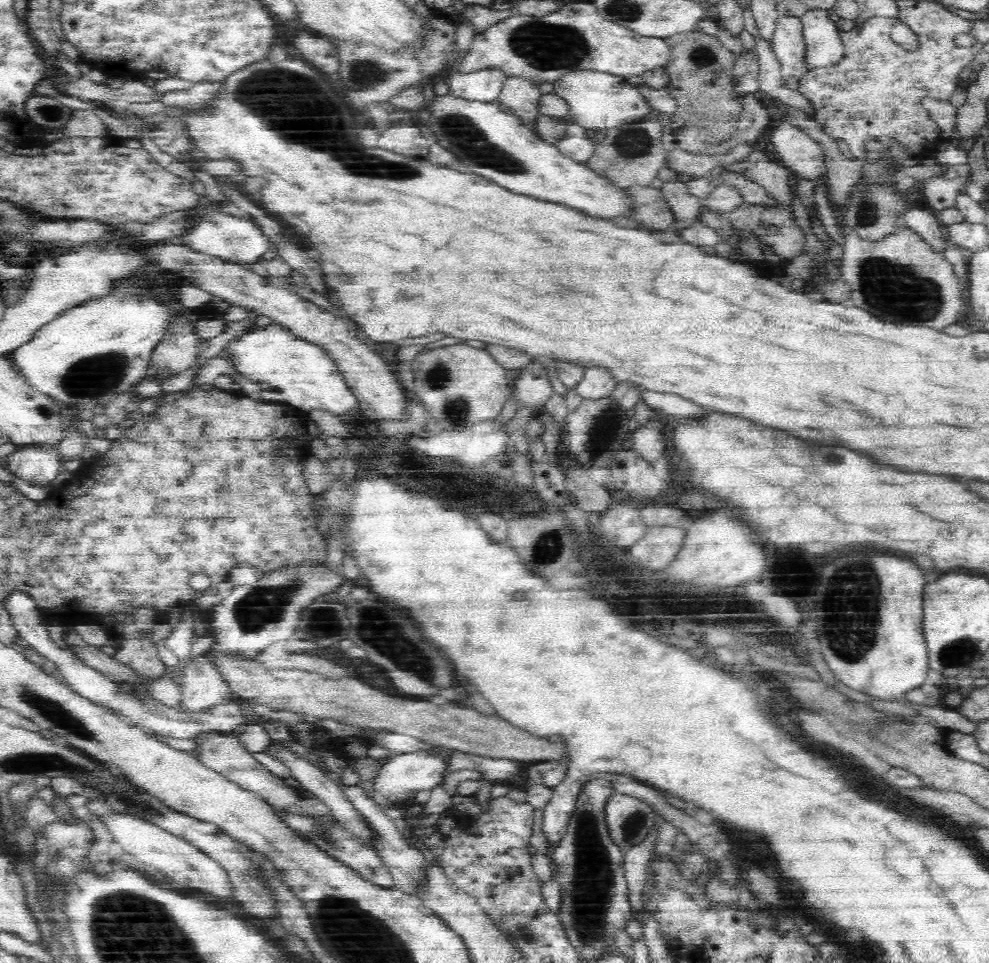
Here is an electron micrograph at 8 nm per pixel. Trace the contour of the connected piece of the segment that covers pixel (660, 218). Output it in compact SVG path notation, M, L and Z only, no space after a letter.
M636 183L628 187L630 196L634 197L636 208L632 216L642 223L640 228L650 230L665 230L678 226L675 212L668 204L667 196L662 189L654 186Z

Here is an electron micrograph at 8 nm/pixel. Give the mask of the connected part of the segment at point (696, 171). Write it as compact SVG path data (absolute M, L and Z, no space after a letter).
M742 142L722 153L697 153L690 150L673 150L667 157L667 166L682 174L696 177L708 176L716 166L728 166L741 161L755 152L753 144Z

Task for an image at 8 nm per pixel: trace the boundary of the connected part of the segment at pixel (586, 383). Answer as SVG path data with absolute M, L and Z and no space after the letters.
M592 364L575 388L582 398L604 398L616 389L616 376L612 368Z

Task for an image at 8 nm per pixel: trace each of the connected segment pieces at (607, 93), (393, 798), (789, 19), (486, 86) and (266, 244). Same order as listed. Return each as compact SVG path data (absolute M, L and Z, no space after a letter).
M596 69L577 70L574 72L567 72L558 80L553 81L553 87L555 93L560 94L562 98L568 101L570 110L566 119L584 127L589 132L615 127L630 120L640 120L649 112L652 112L653 109L650 99L644 97L638 90L638 85L634 85L634 83L630 84L624 75L616 75Z
M405 752L386 757L386 762L380 765L372 780L373 791L378 790L390 803L406 801L410 796L427 793L444 778L444 761L437 754L428 752Z
M779 15L775 23L769 43L780 65L780 86L798 91L801 77L810 70L801 20L796 16Z
M485 68L475 72L454 72L445 82L448 95L454 98L490 102L498 98L505 78L499 70Z
M220 212L200 222L199 226L188 236L182 236L181 244L190 246L192 250L208 253L240 265L257 262L262 254L266 254L274 247L272 241L262 232L262 228L252 216L234 216Z

